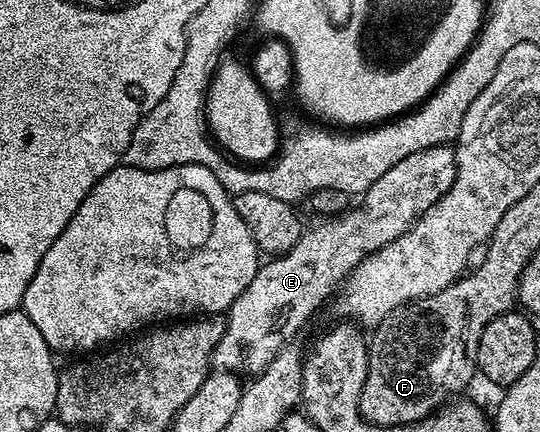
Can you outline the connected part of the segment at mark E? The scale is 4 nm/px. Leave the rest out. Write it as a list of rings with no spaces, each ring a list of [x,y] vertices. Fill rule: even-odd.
[[[451,144],[414,151],[414,155],[406,155],[406,159],[394,163],[386,175],[374,179],[372,186],[359,198],[360,209],[352,209],[341,217],[332,217],[313,229],[305,228],[290,251],[273,256],[261,264],[254,279],[250,279],[250,287],[246,287],[246,291],[242,291],[242,295],[238,295],[238,299],[234,299],[227,309],[224,334],[212,352],[212,365],[217,370],[237,375],[261,373],[275,359],[278,351],[289,344],[293,340],[292,336],[315,315],[316,308],[328,296],[328,300],[333,296],[337,286],[354,267],[358,267],[358,263],[362,263],[362,259],[405,233],[420,216],[430,211],[430,207],[434,207],[434,203],[438,203],[438,199],[442,199],[442,195],[446,195],[446,191],[450,191],[455,174],[456,150]]]

